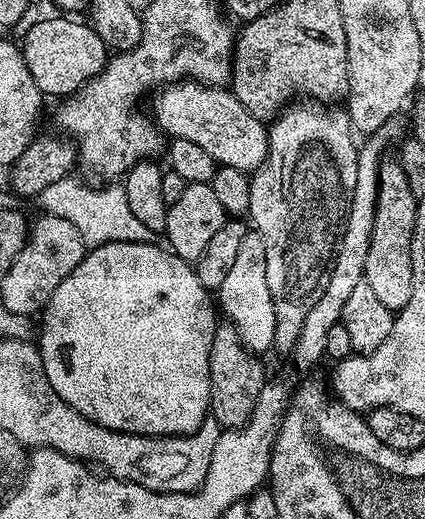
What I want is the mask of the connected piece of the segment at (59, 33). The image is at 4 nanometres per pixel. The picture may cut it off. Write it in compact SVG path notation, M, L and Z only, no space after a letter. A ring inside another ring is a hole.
M60 17L64 19L40 19L24 35L22 50L26 66L30 69L30 75L34 83L44 97L60 95L67 97L76 94L82 85L86 85L107 65L110 58L110 48L107 43L98 37L98 33L87 22L79 23L76 17Z

